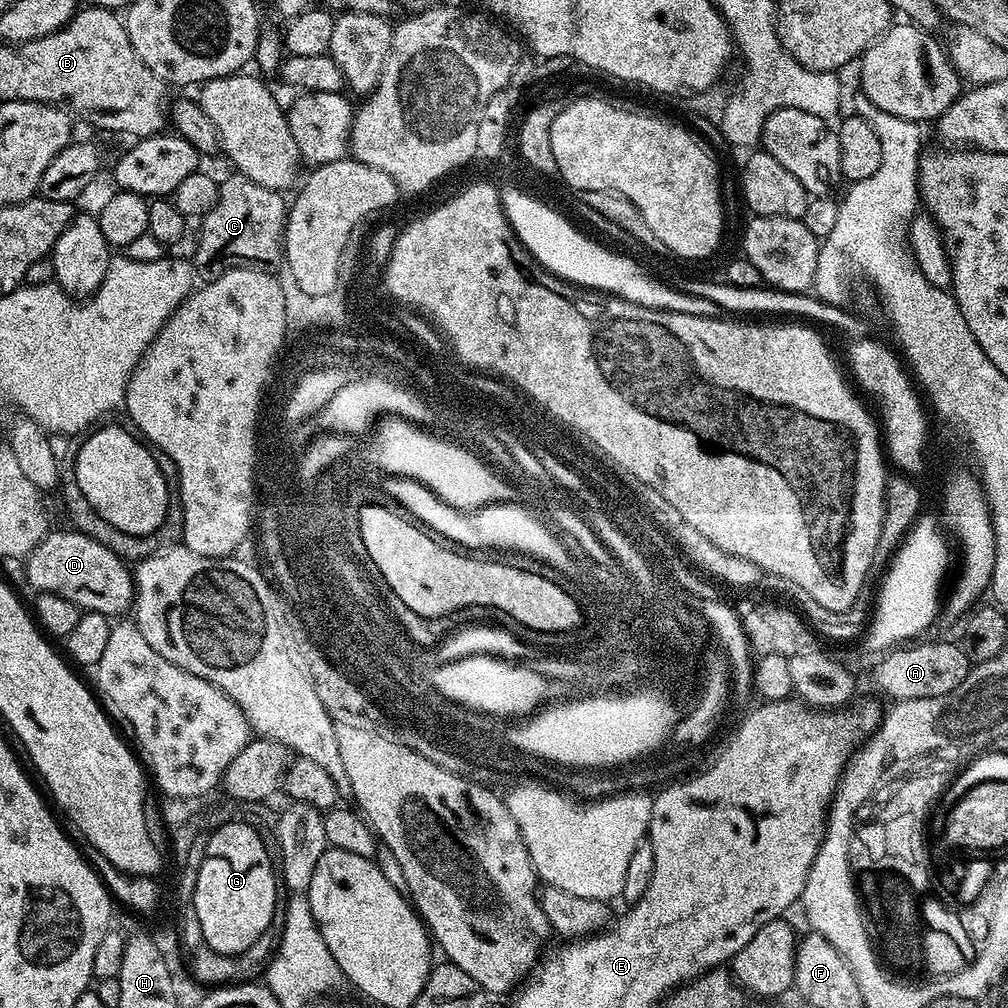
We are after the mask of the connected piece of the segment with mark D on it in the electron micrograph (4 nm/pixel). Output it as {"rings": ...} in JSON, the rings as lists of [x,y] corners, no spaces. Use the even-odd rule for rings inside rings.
{"rings":[[[75,530],[49,531],[39,546],[28,553],[28,580],[37,593],[58,594],[74,602],[84,612],[97,612],[109,618],[120,618],[133,607],[136,581],[129,565],[116,556],[102,542],[94,542],[86,534]]]}

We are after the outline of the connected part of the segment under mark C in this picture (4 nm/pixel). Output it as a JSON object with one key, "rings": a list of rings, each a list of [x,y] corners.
{"rings":[[[231,174],[225,180],[219,181],[220,193],[218,194],[218,202],[214,202],[214,206],[203,216],[199,221],[200,233],[196,236],[196,253],[190,256],[191,263],[194,265],[194,272],[200,278],[215,278],[227,272],[230,268],[258,268],[263,269],[265,266],[272,266],[268,264],[281,263],[284,260],[284,226],[286,223],[286,200],[285,197],[279,192],[270,190],[266,186],[258,186],[258,182],[250,182],[250,178],[241,176],[239,174]]]}

